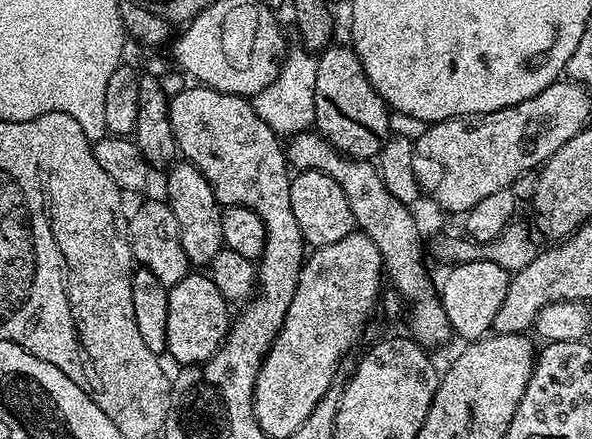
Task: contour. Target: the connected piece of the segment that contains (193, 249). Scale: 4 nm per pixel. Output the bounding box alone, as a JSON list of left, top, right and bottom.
[164,160,225,267]

